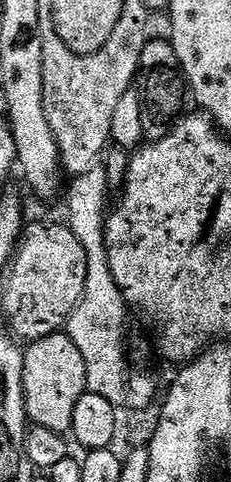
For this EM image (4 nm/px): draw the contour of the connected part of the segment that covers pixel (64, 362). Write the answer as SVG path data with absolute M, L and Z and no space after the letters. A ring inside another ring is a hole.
M58 337L47 338L45 343L33 346L36 348L29 350L25 356L26 413L34 427L42 427L48 432L66 433L73 428L78 402L88 391L86 367L69 337L54 338ZM57 375L62 375L62 383L66 388L58 387L55 391L50 391L50 382Z

